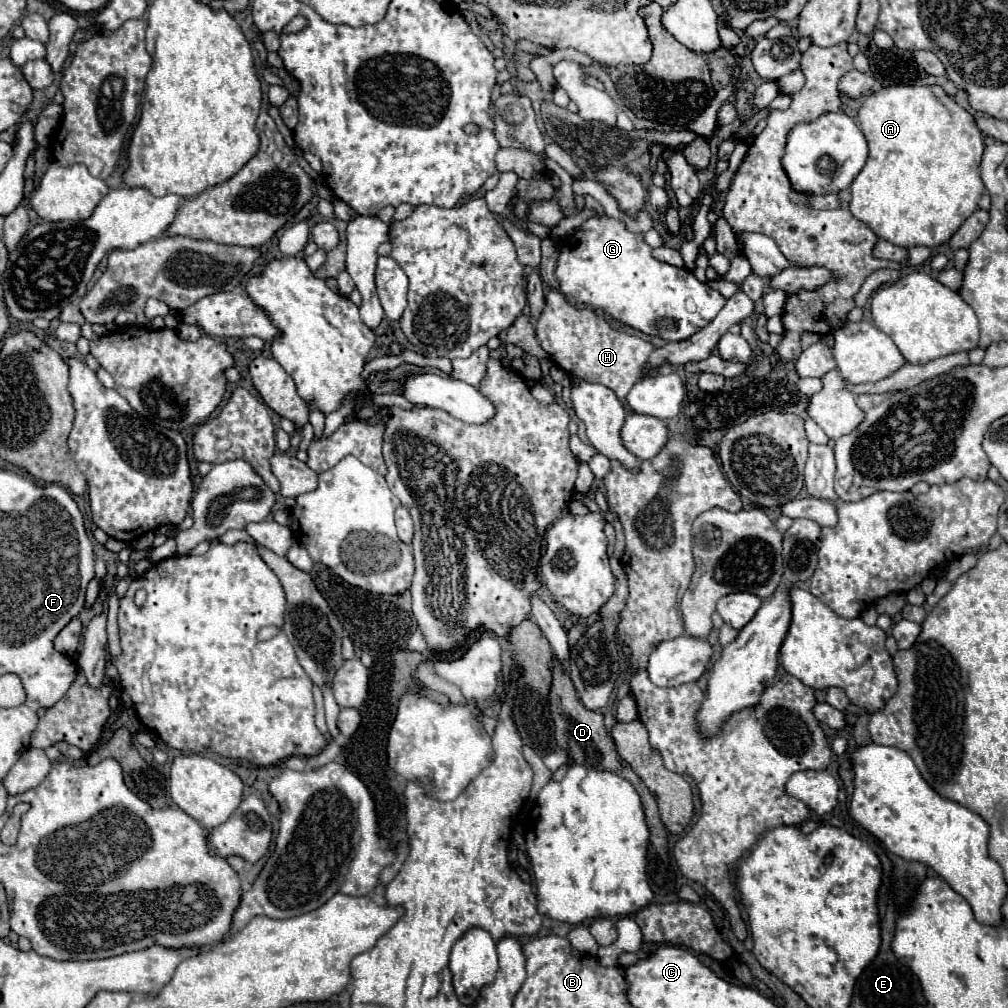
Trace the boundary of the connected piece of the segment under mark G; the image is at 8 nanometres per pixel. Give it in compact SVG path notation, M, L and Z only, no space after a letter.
M607 215L591 217L567 241L561 241L557 259L557 279L561 293L575 305L599 307L613 319L623 321L645 335L655 335L665 341L685 341L715 319L715 315L723 309L725 299L709 285L697 281L689 269L661 263L651 255L651 251L653 249L643 241L643 233L627 231L623 221Z

